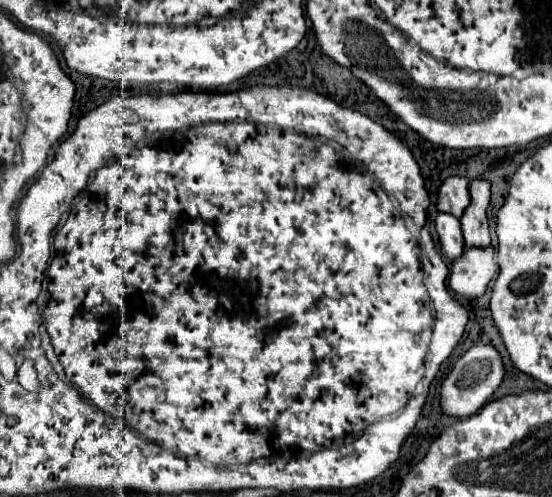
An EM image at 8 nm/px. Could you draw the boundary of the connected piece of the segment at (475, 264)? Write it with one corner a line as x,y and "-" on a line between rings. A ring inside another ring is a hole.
473,247
461,255
461,259
455,259
451,263
451,277
449,277
449,287
469,299
475,301
479,299
485,291
489,281
497,273
497,257
493,247

